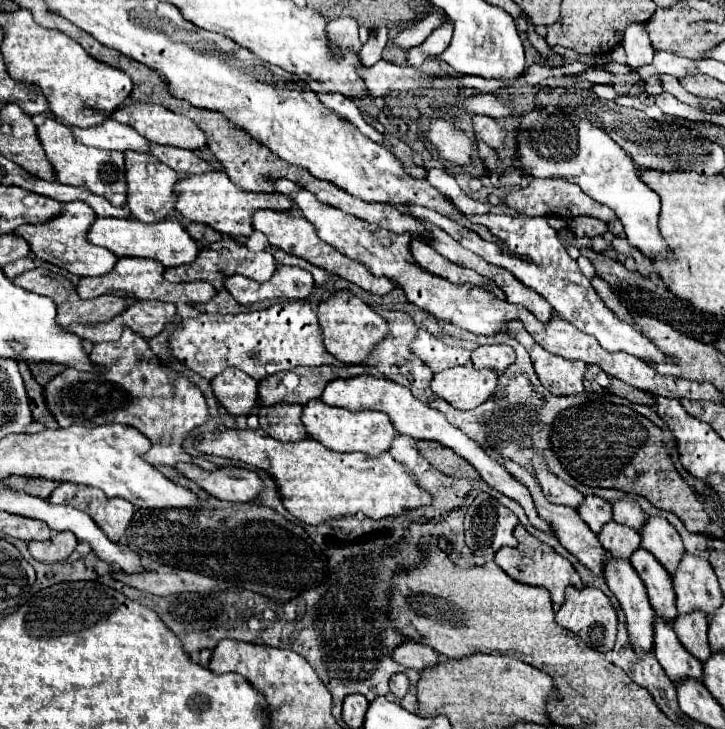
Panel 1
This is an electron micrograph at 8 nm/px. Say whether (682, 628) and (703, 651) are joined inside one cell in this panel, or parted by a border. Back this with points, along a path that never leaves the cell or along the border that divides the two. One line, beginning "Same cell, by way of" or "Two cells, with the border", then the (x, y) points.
Same cell, by way of (693, 638)

